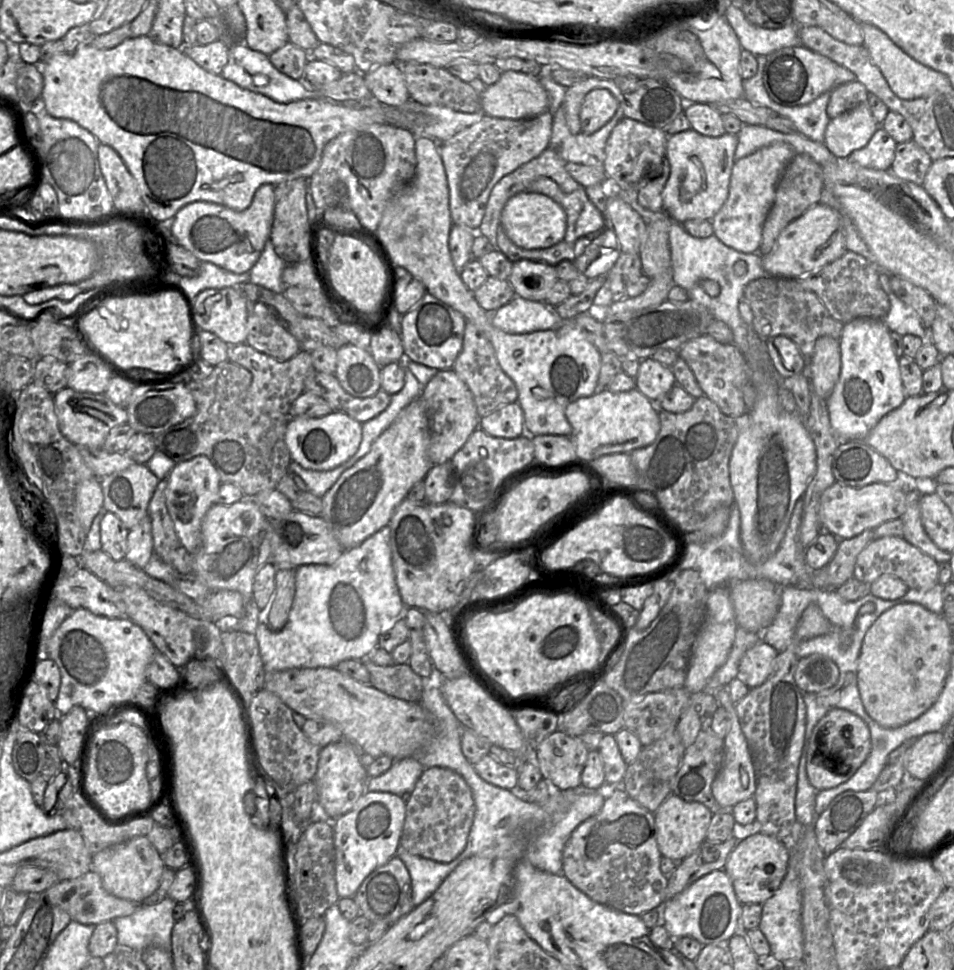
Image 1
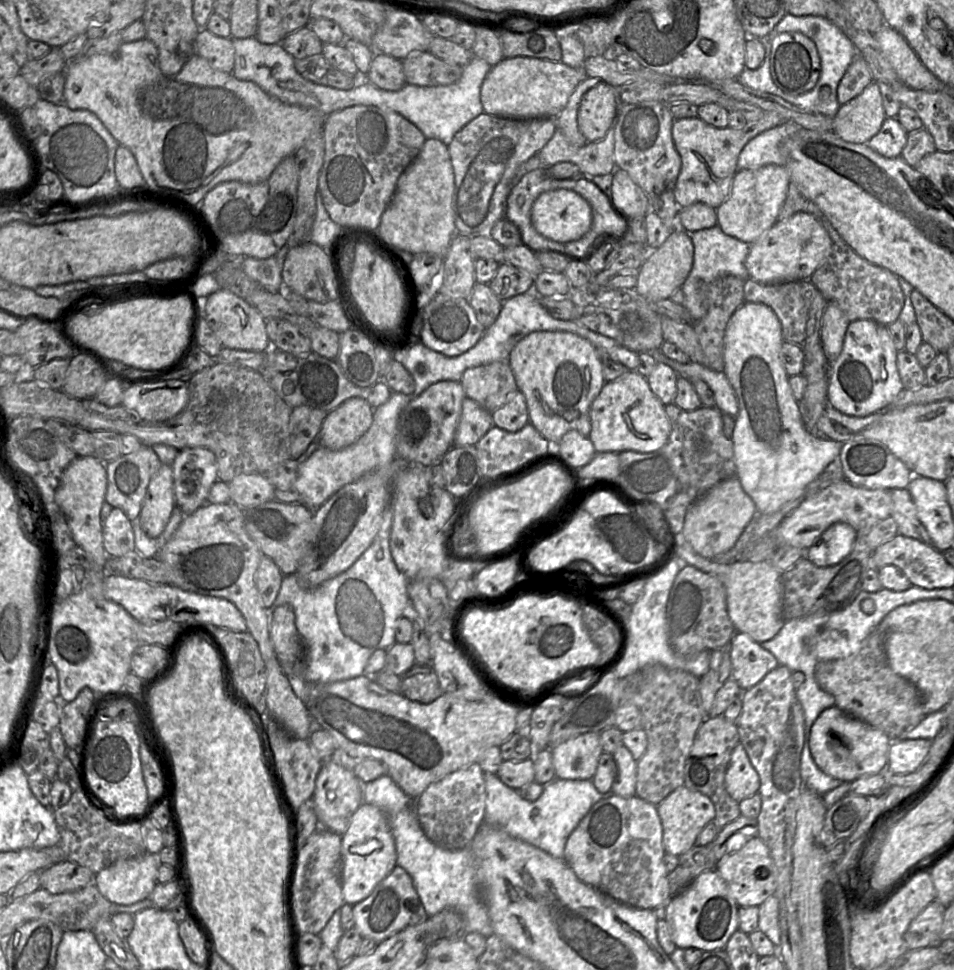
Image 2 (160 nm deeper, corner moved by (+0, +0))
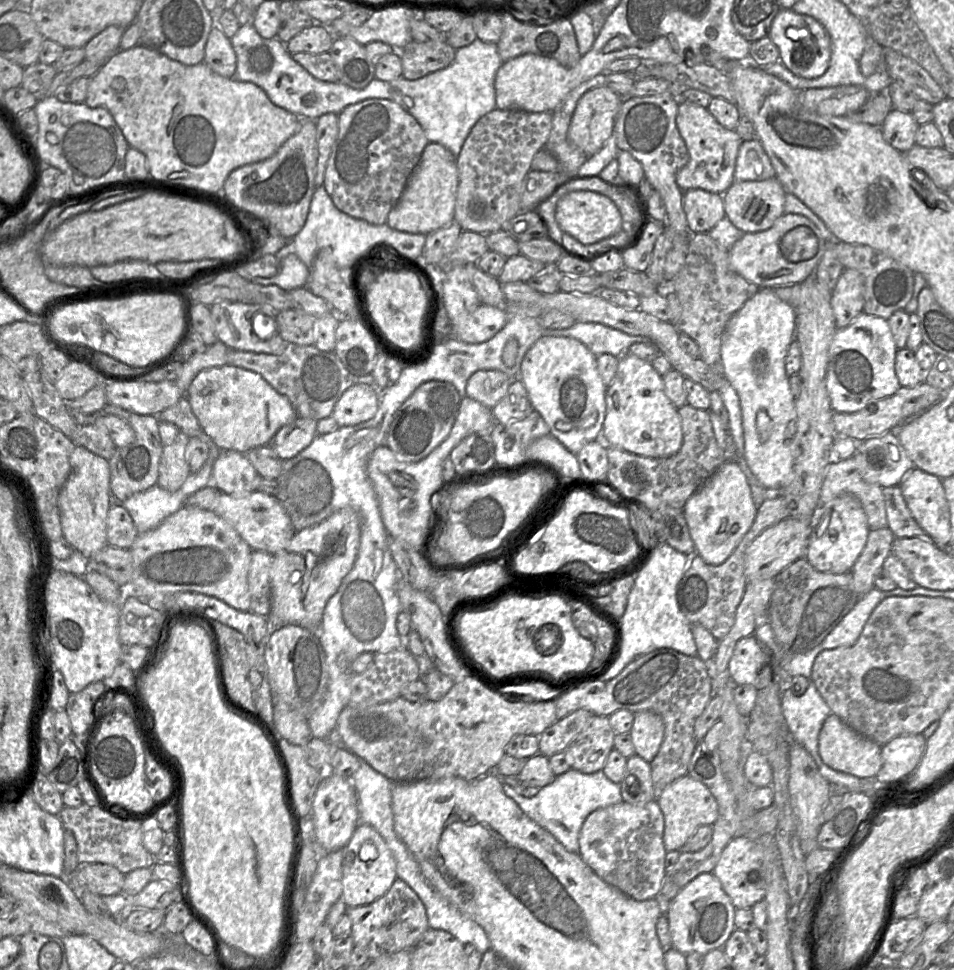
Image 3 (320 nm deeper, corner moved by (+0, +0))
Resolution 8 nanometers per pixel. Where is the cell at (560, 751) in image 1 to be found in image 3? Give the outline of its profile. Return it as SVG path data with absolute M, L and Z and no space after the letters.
M595 715L564 751L571 769L585 774L602 770L614 749L615 734L608 717Z

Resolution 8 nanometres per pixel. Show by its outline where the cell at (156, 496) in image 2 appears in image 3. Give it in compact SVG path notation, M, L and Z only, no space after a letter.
M179 432L171 445L165 446L160 458L157 485L175 492L181 488L190 469L186 461L186 446L189 437Z

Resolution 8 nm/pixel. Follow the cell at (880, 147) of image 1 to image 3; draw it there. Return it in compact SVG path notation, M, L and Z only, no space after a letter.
M892 110L880 126L884 140L896 150L905 153L915 144L919 128L911 112Z

